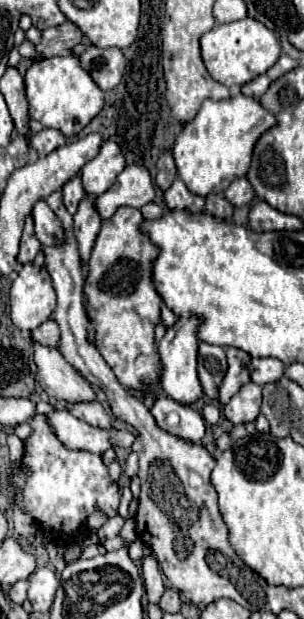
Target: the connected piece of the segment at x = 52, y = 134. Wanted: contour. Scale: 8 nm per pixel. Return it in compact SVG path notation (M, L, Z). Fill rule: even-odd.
M45 128L41 132L37 132L31 142L29 142L29 148L35 150L39 156L45 156L53 150L57 150L59 146L63 146L67 142L65 134L61 134L61 130L51 130L51 128Z

